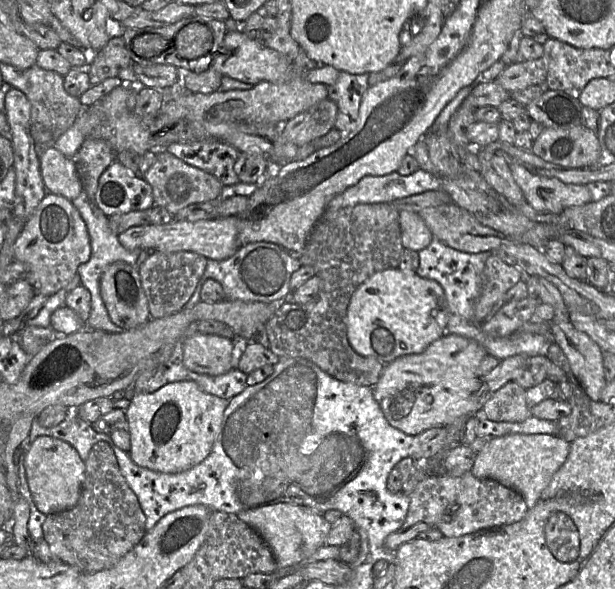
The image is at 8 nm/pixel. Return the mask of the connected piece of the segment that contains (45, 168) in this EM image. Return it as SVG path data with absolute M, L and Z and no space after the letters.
M54 147L40 157L41 174L46 190L72 201L83 191L74 159L66 157Z

